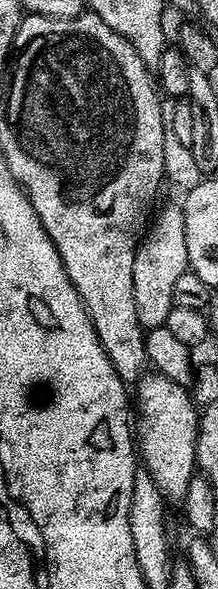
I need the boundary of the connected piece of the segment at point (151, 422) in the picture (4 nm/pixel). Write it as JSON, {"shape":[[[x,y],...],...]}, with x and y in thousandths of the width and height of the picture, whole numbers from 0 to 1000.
{"shape":[[[711,630],[665,632],[615,654],[615,694],[642,699],[633,776],[656,795],[697,808],[734,839],[775,852],[839,852],[853,827],[872,827],[872,813],[908,803],[899,747],[917,730],[922,696],[908,688],[899,694],[894,684],[885,669],[849,655]]]}

